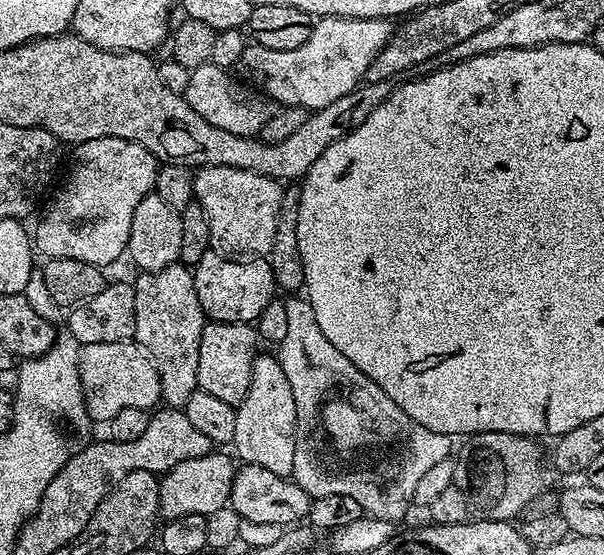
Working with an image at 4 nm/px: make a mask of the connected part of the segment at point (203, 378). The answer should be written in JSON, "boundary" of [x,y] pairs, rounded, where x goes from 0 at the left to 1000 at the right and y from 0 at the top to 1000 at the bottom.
{"boundary":[[[343,578],[331,609],[326,701],[371,721],[371,728],[394,733],[404,714],[411,714],[411,695],[417,692],[417,659],[429,636],[427,596],[416,582]]]}

